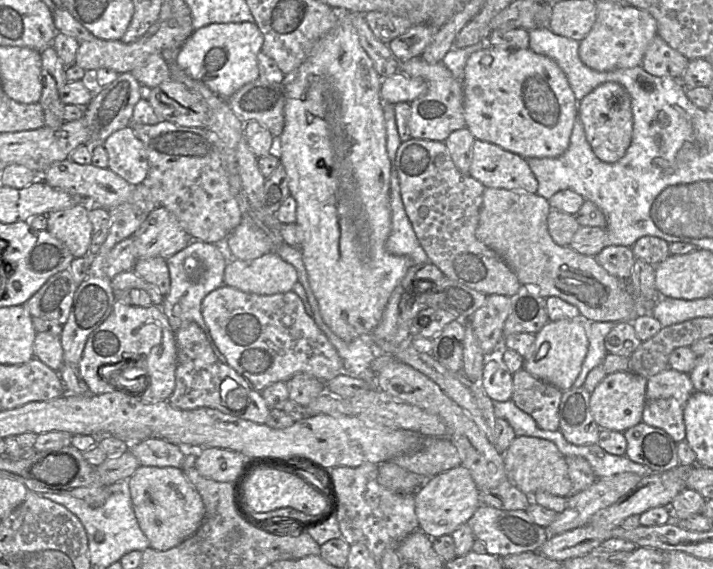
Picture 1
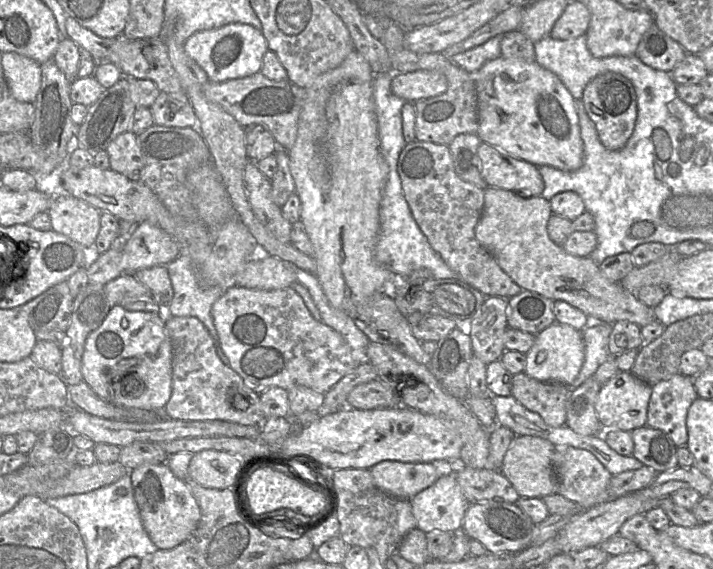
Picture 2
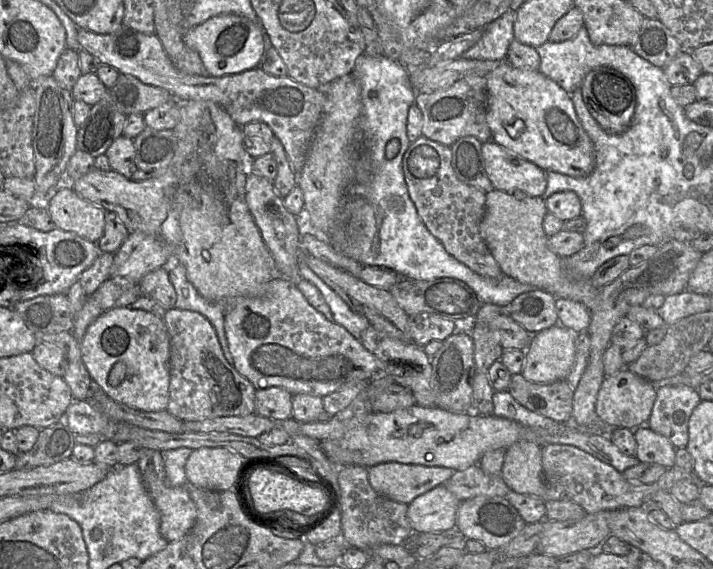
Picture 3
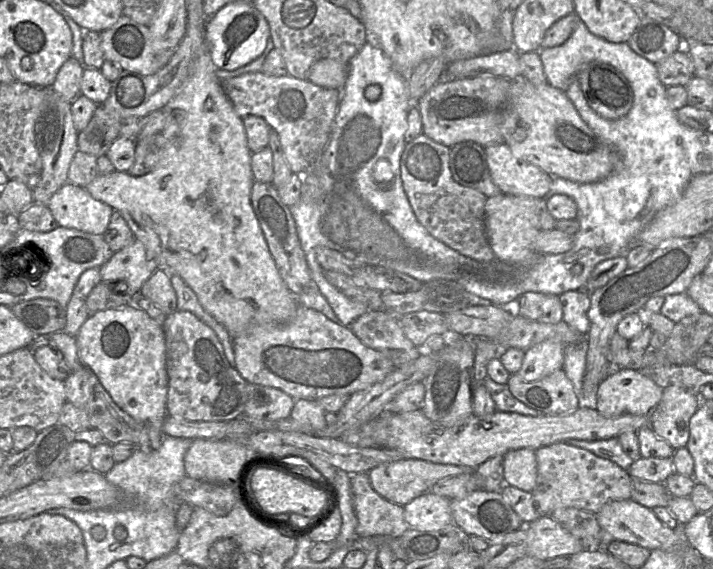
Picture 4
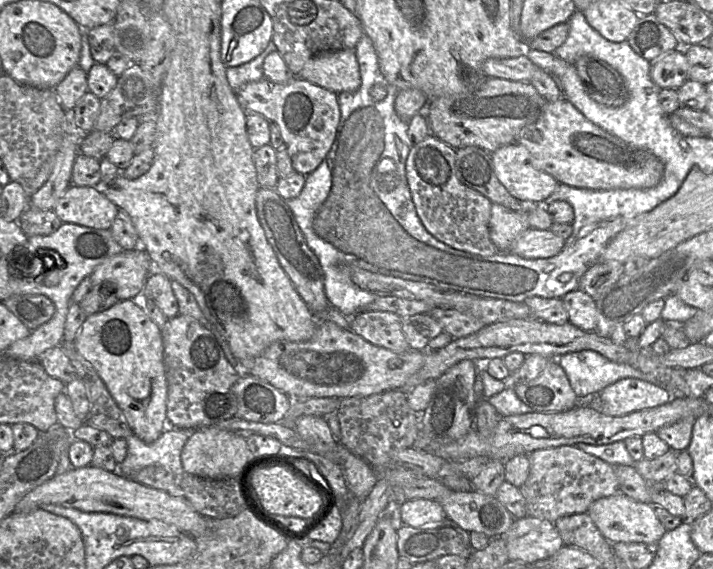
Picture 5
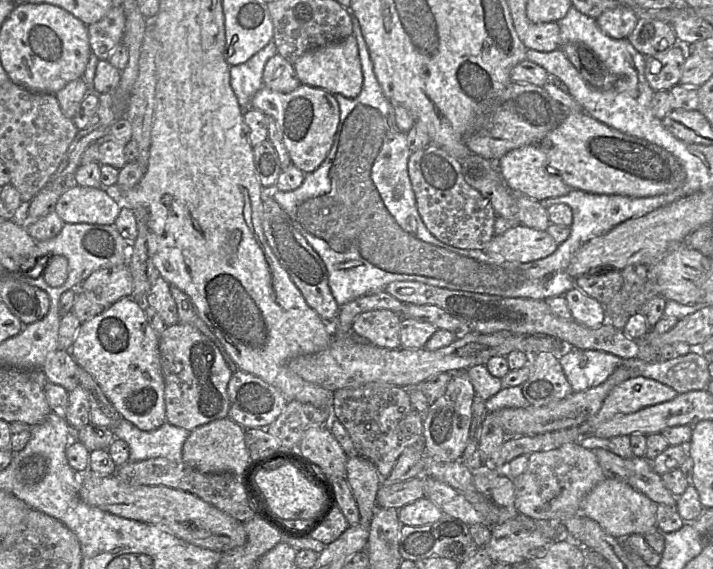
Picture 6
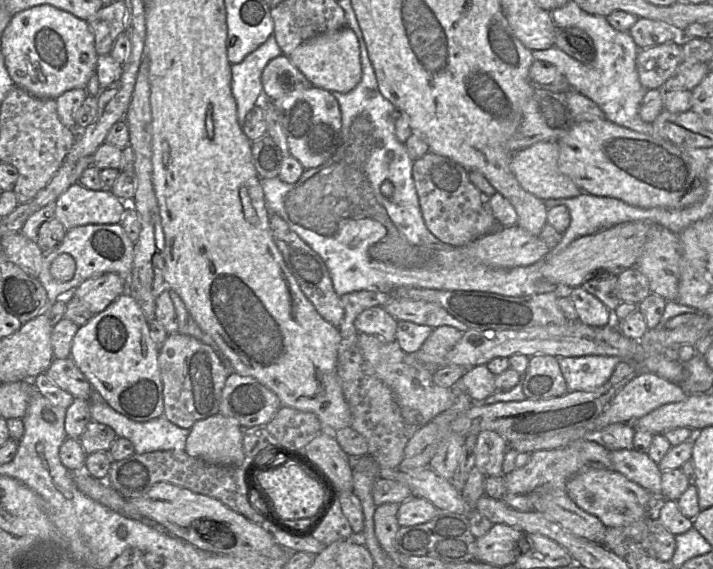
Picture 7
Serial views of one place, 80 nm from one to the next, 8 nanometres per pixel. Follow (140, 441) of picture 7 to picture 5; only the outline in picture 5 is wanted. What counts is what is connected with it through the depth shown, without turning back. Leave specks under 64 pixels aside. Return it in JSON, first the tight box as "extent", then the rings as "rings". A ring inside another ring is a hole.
{"extent":[117,426,192,477],"rings":[[[168,426],[160,437],[150,444],[132,434],[125,439],[128,452],[124,461],[118,465],[117,472],[130,477],[135,472],[154,465],[174,474],[183,473],[181,452],[192,431]]]}

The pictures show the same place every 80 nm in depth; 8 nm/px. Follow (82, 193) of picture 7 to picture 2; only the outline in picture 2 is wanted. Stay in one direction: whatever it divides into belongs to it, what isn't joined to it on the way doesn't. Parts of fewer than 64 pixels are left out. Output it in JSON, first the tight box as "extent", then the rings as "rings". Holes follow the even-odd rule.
{"extent":[48,194,101,250],"rings":[[[63,194],[48,209],[52,230],[91,250],[100,229],[101,211],[87,202]]]}

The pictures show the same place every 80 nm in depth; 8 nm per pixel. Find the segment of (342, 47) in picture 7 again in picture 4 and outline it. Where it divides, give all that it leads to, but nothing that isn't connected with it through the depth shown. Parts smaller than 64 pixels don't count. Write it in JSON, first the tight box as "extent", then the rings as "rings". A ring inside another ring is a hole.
{"extent":[307,58,349,90],"rings":[[[324,58],[309,69],[307,80],[317,86],[342,90],[349,75],[349,63]]]}

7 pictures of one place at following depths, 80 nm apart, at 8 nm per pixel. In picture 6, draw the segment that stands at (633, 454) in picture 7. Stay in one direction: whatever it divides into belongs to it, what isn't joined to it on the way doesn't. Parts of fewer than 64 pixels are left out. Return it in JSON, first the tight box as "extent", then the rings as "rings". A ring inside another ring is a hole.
{"extent":[626,456,678,507],"rings":[[[634,456],[631,459],[626,459],[626,464],[631,471],[627,483],[656,504],[676,507],[678,498],[665,487],[662,476],[653,470],[646,457]]]}

